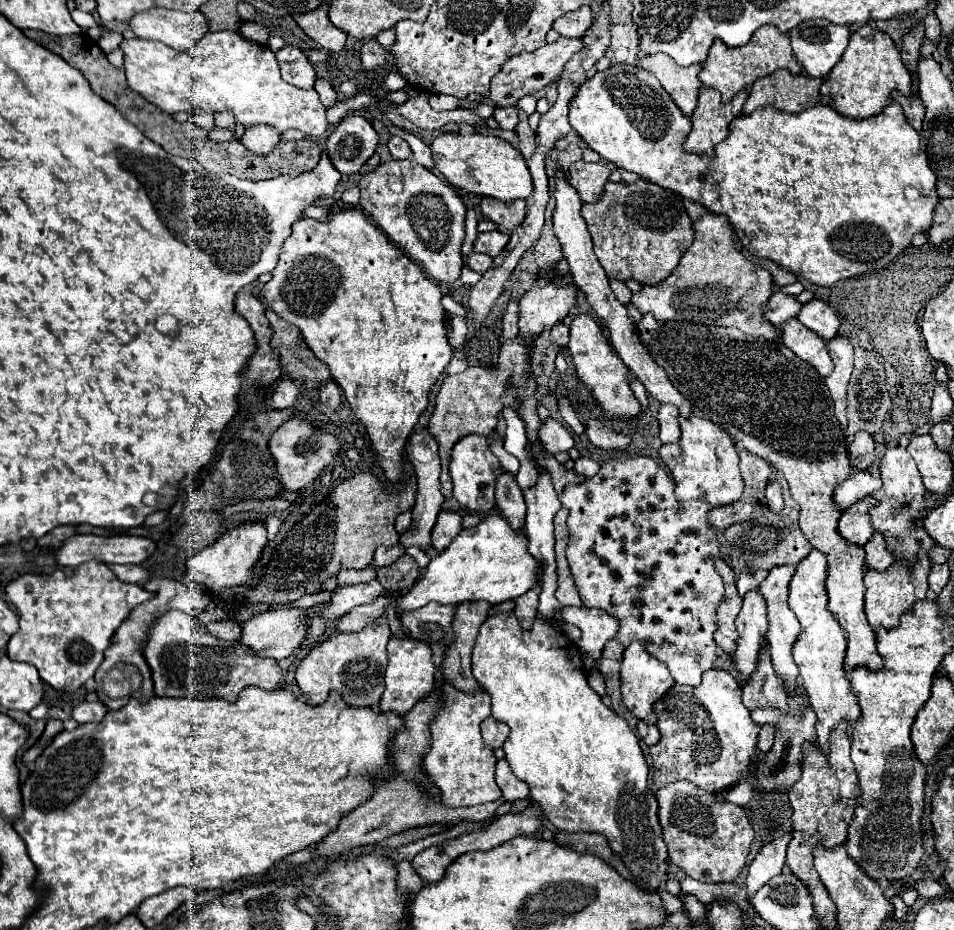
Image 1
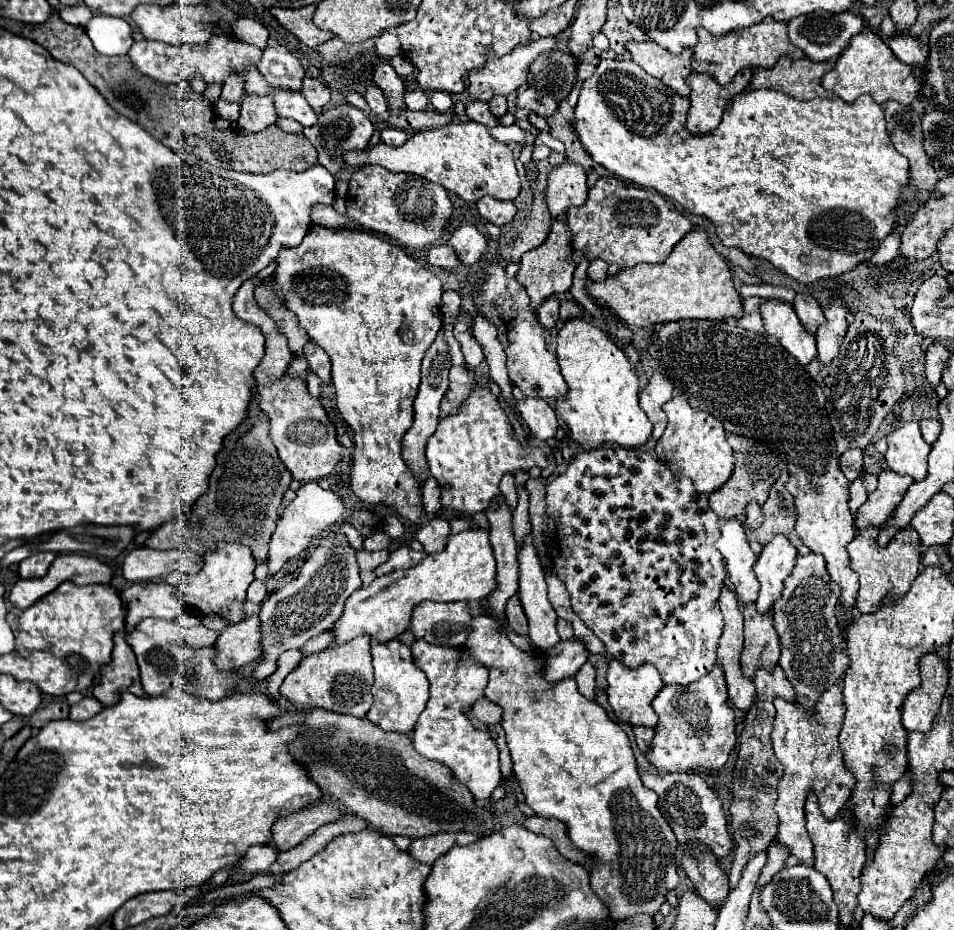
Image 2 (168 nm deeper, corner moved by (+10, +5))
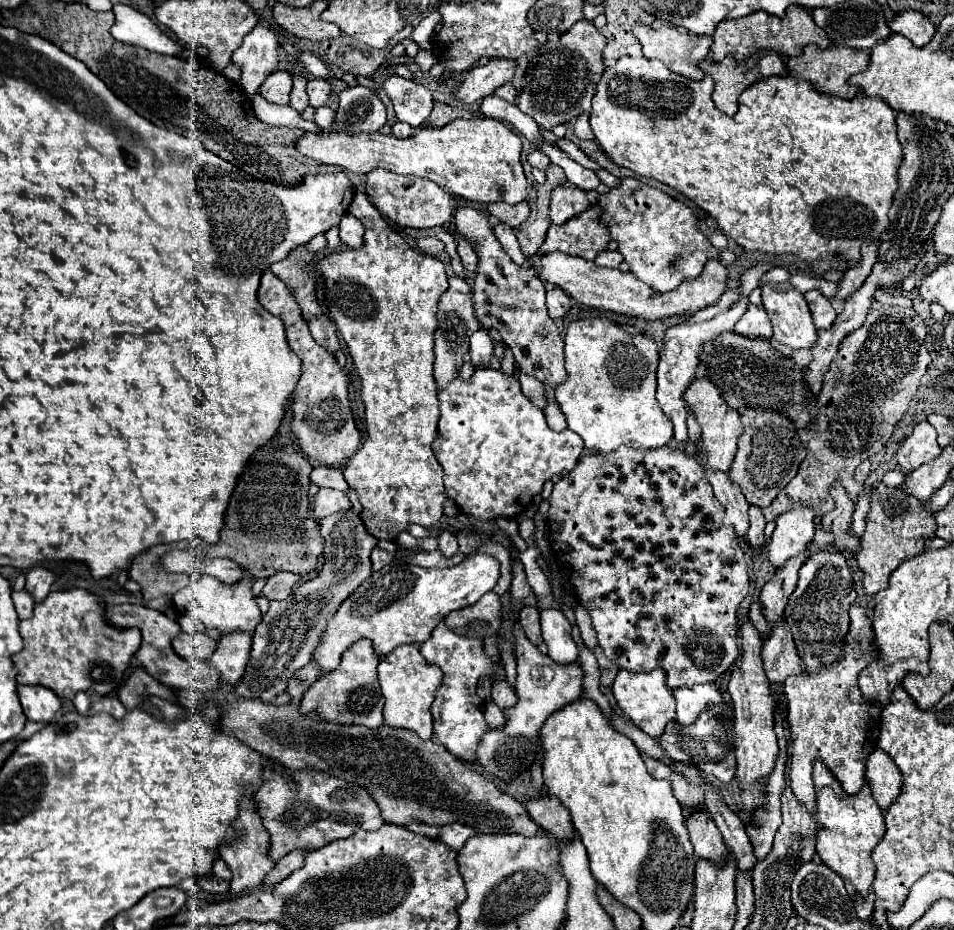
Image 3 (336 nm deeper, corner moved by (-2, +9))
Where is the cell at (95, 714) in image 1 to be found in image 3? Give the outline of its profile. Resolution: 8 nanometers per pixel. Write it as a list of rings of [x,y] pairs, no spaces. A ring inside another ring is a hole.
[[[106,695],[106,697],[92,697],[92,707],[90,713],[108,713],[114,719],[122,719],[126,715],[126,707],[118,701],[118,697],[114,695]]]

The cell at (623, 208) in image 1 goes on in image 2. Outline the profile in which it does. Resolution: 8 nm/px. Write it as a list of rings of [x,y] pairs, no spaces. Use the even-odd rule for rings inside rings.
[[[614,175],[600,177],[588,191],[586,203],[566,211],[566,223],[574,249],[582,251],[588,261],[602,259],[622,269],[638,263],[662,263],[674,245],[692,229],[692,223],[678,213],[670,199]]]

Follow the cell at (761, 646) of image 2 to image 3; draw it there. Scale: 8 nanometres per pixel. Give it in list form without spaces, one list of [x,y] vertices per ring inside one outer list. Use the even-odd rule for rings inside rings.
[[[806,547],[800,555],[788,559],[786,565],[780,567],[774,573],[774,577],[764,585],[764,589],[760,593],[760,601],[764,605],[764,613],[768,615],[768,621],[772,627],[784,615],[784,607],[788,603],[788,597],[796,589],[798,569],[804,565],[808,555],[810,555],[810,547]]]

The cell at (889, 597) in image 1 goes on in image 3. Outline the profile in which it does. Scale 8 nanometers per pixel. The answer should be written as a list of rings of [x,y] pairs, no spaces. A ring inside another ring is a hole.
[[[876,481],[870,497],[870,509],[866,515],[866,531],[856,549],[856,563],[864,573],[864,593],[874,595],[888,587],[890,573],[908,557],[914,557],[924,551],[924,539],[934,537],[936,521],[930,511],[924,509],[924,503],[914,495],[902,491],[902,487],[886,487],[882,481]]]

